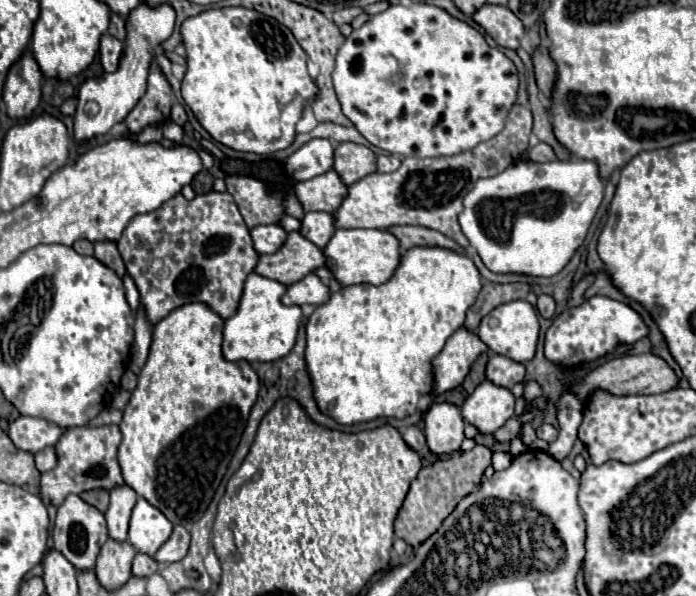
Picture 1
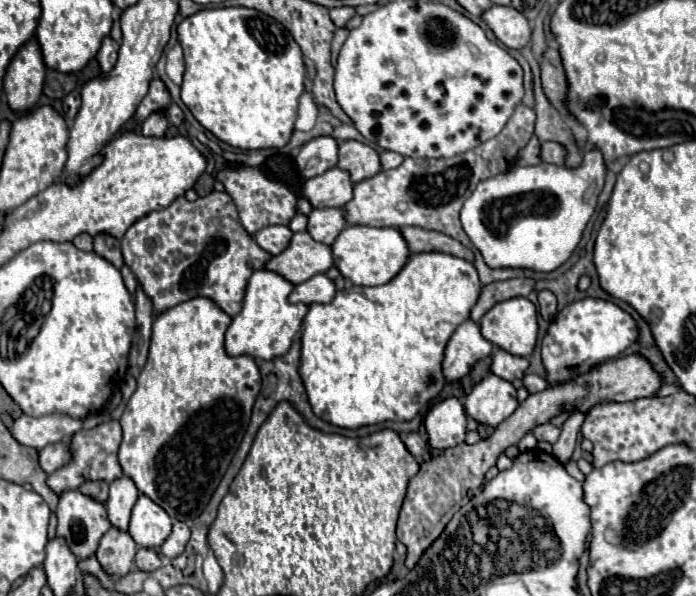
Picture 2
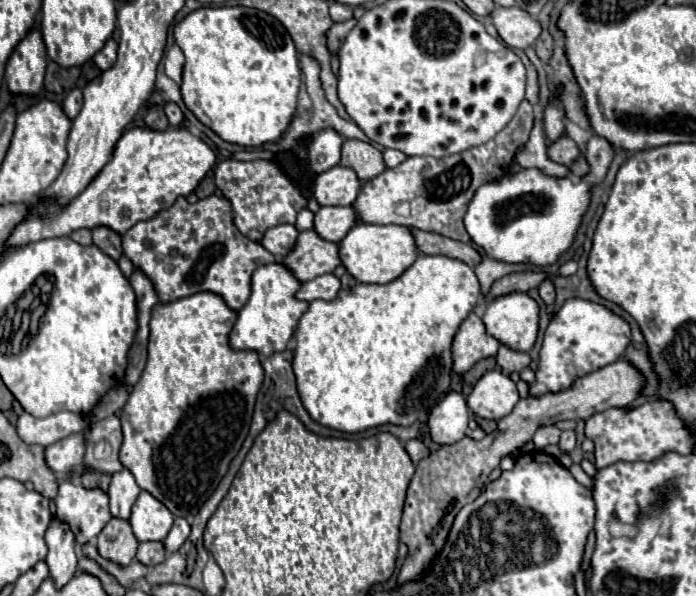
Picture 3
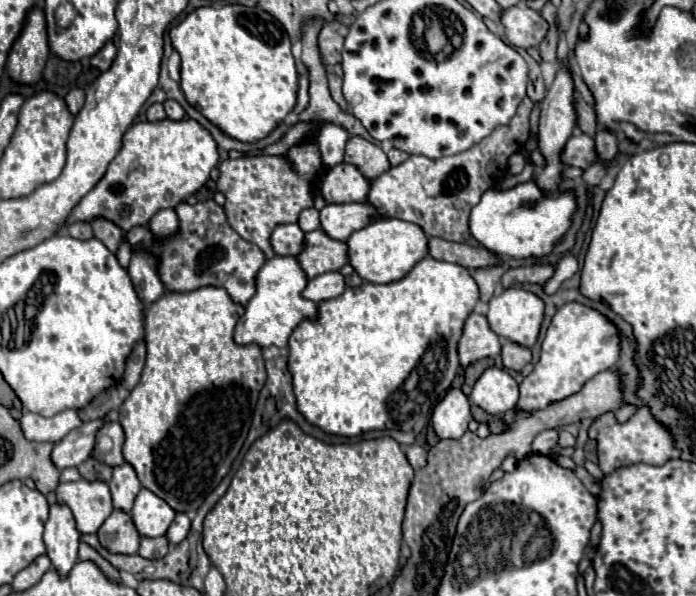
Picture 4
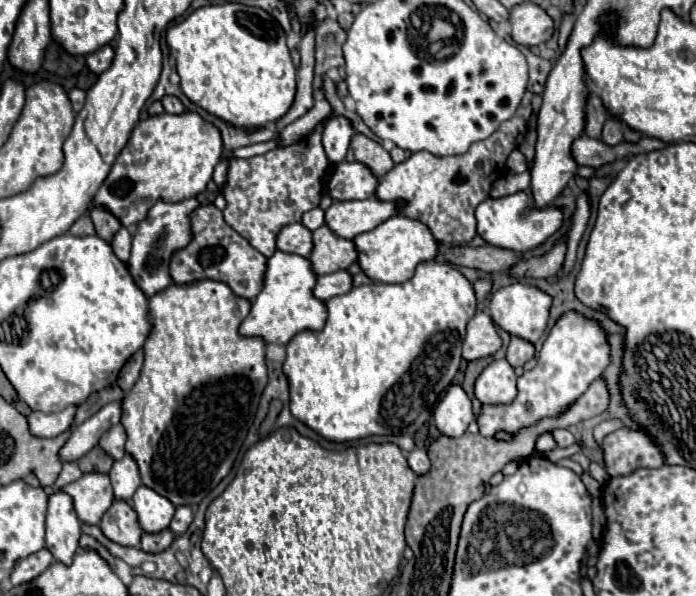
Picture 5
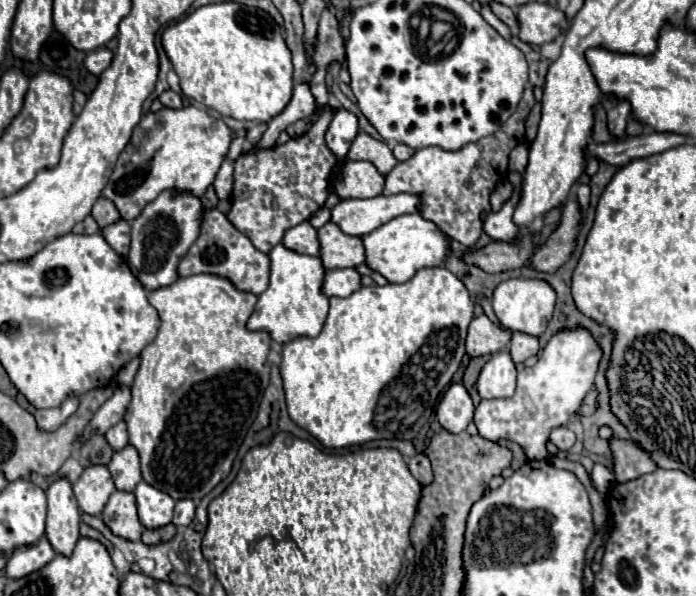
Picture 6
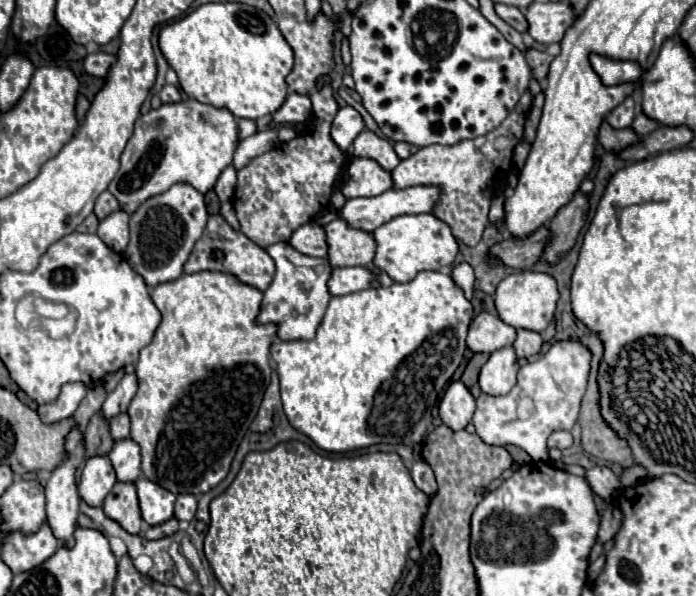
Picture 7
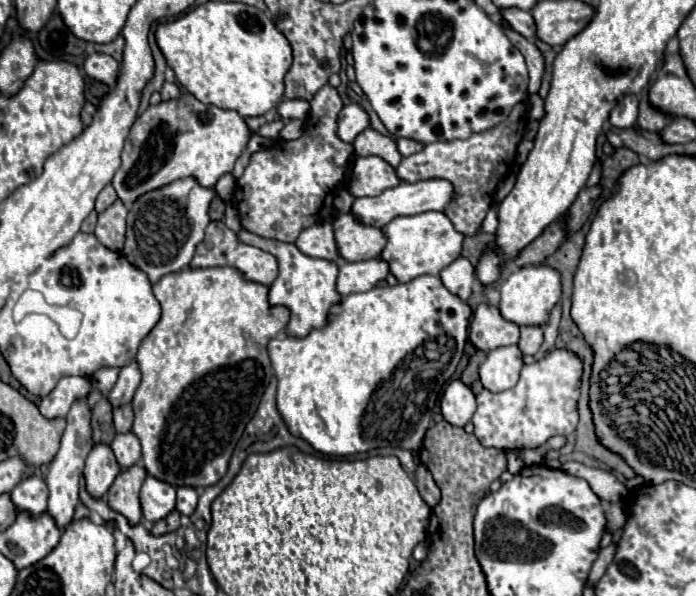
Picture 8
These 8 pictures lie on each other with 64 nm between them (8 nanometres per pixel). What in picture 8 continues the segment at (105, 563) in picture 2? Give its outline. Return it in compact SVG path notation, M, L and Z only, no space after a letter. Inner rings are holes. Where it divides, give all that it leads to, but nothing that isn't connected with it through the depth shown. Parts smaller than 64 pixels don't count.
M134 466L126 472L120 472L112 488L106 492L108 506L116 508L116 512L120 512L128 520L128 524L142 522L138 492L140 492L144 478L146 478L146 470L142 466Z

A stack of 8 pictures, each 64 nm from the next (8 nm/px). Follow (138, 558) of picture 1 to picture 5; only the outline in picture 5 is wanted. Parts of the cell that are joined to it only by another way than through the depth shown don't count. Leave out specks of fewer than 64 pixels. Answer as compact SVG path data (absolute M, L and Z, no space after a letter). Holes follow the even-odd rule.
M164 530L164 532L158 532L158 534L142 534L142 550L144 552L164 552L170 548L170 544L174 542L174 534L170 530Z

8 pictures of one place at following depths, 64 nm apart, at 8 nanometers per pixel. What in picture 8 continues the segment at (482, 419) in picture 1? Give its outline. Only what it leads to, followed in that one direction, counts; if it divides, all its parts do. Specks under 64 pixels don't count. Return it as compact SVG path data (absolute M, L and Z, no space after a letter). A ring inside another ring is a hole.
M502 346L488 352L480 366L480 382L490 392L504 392L518 382L522 354L518 346Z

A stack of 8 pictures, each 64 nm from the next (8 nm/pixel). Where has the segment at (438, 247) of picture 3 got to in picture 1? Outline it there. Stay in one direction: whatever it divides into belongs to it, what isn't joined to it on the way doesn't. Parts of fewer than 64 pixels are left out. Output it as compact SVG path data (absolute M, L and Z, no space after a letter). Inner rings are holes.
M392 226L388 228L388 232L398 238L402 252L412 246L442 246L442 248L450 248L464 254L464 248L460 248L454 240L426 226Z

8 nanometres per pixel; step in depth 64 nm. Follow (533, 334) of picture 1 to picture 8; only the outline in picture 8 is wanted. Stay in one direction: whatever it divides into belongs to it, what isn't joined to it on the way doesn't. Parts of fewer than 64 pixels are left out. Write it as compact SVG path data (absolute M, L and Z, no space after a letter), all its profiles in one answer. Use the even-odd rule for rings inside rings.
M524 266L518 272L508 274L500 282L500 304L498 310L506 320L518 326L544 326L550 318L552 308L560 300L560 274L548 266Z

